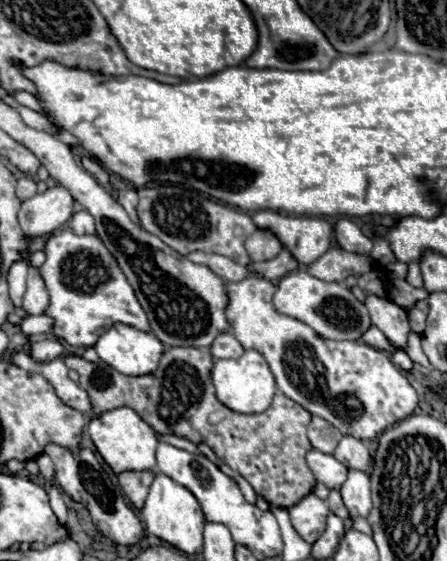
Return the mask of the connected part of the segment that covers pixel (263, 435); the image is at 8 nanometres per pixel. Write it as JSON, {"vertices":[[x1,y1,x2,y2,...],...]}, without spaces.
{"vertices":[[172,347,162,355,154,373,140,377,122,375,104,361,90,363,82,357,64,357,64,363,80,375,78,385,88,393,94,415,102,415,104,411,118,407,130,407,158,435,184,437,196,445,206,443,220,463,242,475,272,507,288,509,304,495,312,493,316,479,304,459,312,449,306,435,312,415,280,391,274,395,272,405,264,413,240,415,230,411,216,399,214,385,210,381,210,369,214,363,208,349]]}

